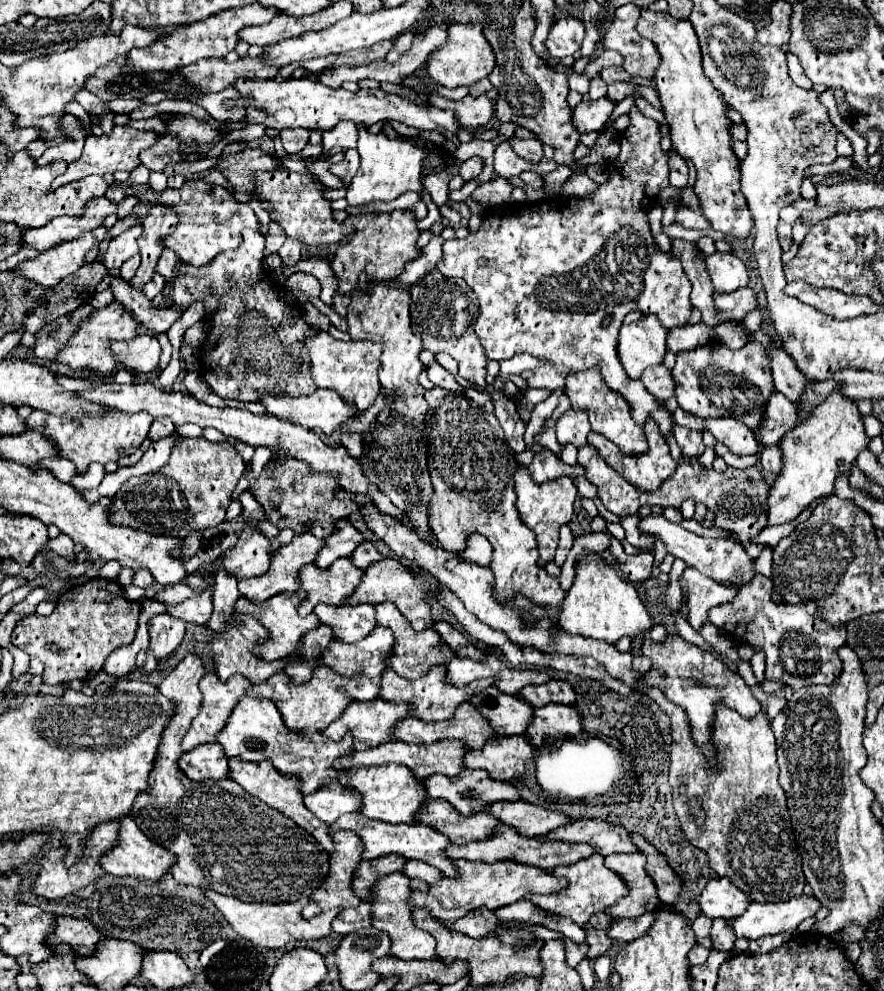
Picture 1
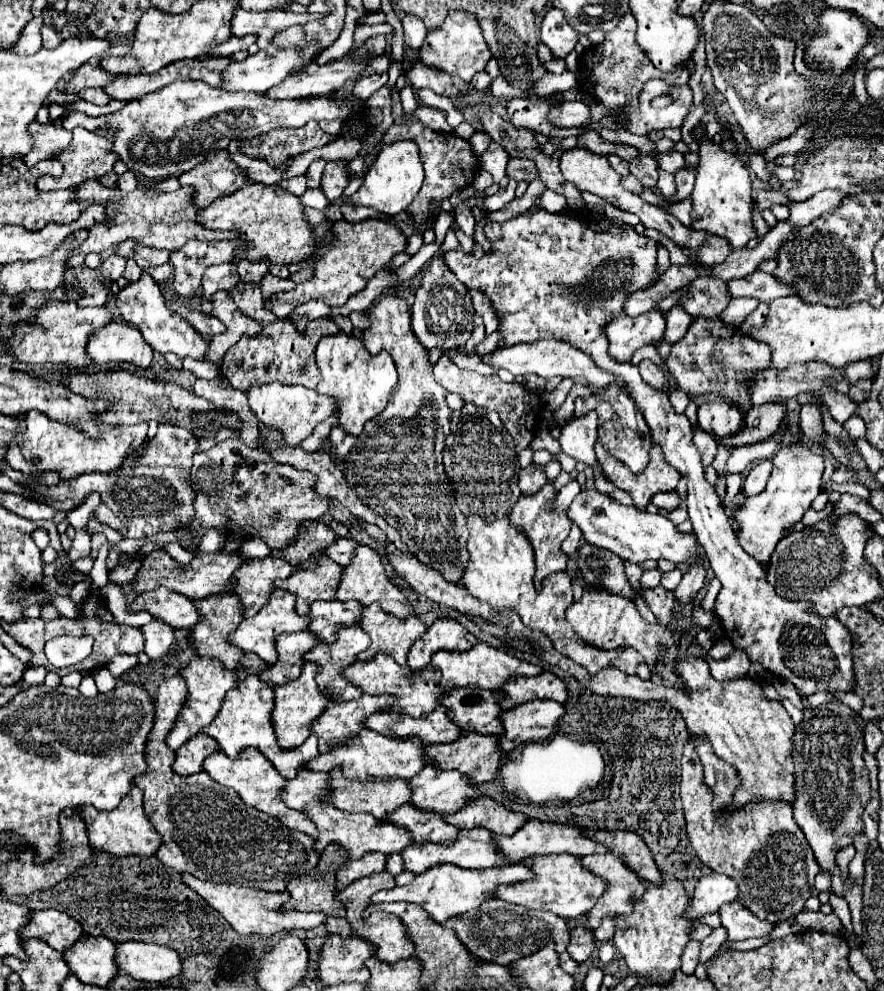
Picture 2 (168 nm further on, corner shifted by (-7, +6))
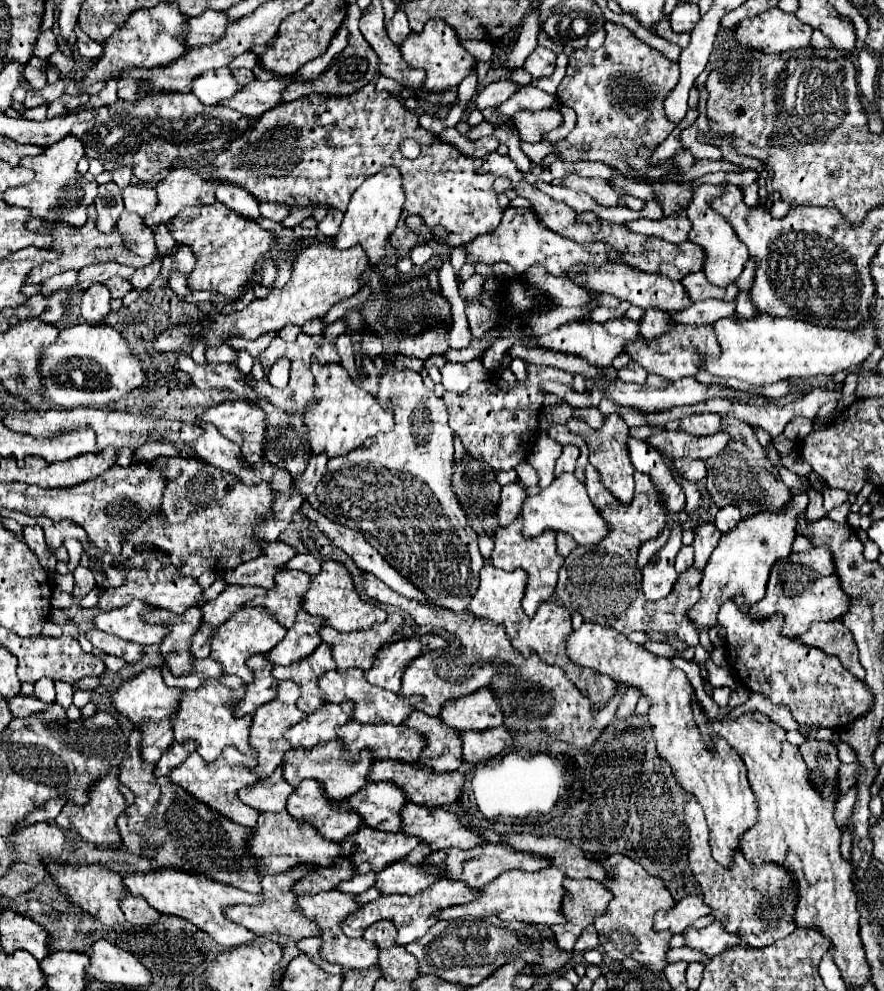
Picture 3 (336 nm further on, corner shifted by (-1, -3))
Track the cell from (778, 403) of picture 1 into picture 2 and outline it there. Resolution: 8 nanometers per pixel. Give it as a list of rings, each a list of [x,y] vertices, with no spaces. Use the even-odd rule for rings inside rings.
[[[773,402],[773,404],[753,406],[743,416],[741,432],[737,432],[737,436],[719,438],[719,444],[727,446],[727,448],[737,448],[737,446],[749,446],[749,444],[769,440],[779,430],[785,414],[787,414],[785,404],[775,404]]]

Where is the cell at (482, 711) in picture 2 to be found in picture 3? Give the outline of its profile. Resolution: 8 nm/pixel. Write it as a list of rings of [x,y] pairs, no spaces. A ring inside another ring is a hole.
[[[413,711],[403,723],[405,727],[415,727],[419,733],[427,735],[427,749],[421,753],[419,763],[435,771],[453,771],[463,763],[463,743],[461,731],[447,727],[439,717],[425,715],[423,711]]]

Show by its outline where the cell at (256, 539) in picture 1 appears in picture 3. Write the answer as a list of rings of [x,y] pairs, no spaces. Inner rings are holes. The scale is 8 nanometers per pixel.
[[[151,561],[149,565],[145,565],[145,569],[133,569],[131,575],[127,575],[127,581],[125,585],[121,587],[111,587],[111,589],[105,589],[101,593],[101,599],[99,599],[99,607],[103,611],[111,611],[111,609],[119,609],[119,607],[125,607],[129,601],[133,599],[141,599],[153,607],[163,607],[163,609],[169,609],[171,613],[183,613],[187,611],[189,607],[197,605],[197,601],[203,597],[203,589],[201,585],[197,583],[195,577],[185,577],[181,575],[173,565],[167,565],[167,567],[161,567],[159,561]]]

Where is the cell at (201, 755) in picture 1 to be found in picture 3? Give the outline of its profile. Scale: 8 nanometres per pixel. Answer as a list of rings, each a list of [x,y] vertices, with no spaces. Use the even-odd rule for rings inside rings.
[[[185,741],[185,743],[173,743],[165,753],[163,757],[159,759],[157,767],[155,767],[155,773],[159,777],[169,777],[171,771],[175,767],[179,767],[191,753],[197,751],[197,743],[195,741]]]

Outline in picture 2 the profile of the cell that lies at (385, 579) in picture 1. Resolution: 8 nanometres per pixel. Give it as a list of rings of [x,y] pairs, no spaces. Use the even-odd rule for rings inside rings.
[[[367,546],[355,548],[349,566],[345,566],[345,572],[341,574],[341,584],[337,586],[337,600],[343,600],[343,602],[357,600],[361,606],[379,602],[385,612],[389,612],[397,618],[407,618],[409,614],[413,614],[413,608],[407,602],[407,598],[403,596],[403,592],[399,588],[395,588],[391,584],[391,580],[385,576],[385,564],[381,562],[381,558]]]

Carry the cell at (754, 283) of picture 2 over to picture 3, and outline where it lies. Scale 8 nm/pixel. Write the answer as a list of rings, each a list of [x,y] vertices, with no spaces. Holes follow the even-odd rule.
[[[705,299],[691,305],[691,309],[685,309],[685,313],[673,313],[675,323],[689,323],[689,325],[711,325],[723,317],[735,315],[735,299],[723,301],[723,299]]]

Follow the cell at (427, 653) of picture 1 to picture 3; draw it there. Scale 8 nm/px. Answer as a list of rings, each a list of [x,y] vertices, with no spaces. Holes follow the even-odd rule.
[[[389,621],[373,625],[371,629],[341,633],[333,627],[323,627],[323,641],[333,647],[333,657],[337,661],[339,671],[347,671],[351,667],[361,667],[369,671],[375,663],[375,657],[381,647],[389,645],[391,639],[397,637],[401,623]]]

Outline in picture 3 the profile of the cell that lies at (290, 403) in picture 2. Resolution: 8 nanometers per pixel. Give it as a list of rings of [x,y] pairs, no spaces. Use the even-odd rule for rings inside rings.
[[[225,401],[207,409],[201,419],[211,421],[225,437],[237,441],[247,463],[257,465],[263,461],[267,415],[261,407],[247,401]]]

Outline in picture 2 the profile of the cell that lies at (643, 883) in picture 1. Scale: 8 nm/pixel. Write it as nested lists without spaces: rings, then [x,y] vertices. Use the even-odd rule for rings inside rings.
[[[591,854],[583,858],[585,868],[589,872],[597,872],[607,882],[607,890],[603,892],[601,900],[589,910],[587,914],[587,928],[595,930],[605,916],[619,916],[629,914],[633,904],[643,896],[645,886],[641,884],[639,876],[631,872],[619,856],[613,854]]]

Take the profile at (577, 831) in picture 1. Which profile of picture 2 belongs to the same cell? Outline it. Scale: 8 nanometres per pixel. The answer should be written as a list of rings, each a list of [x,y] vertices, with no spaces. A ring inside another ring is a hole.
[[[539,820],[525,822],[513,836],[493,836],[497,850],[505,860],[511,864],[517,864],[529,856],[545,856],[545,854],[573,854],[573,856],[587,856],[587,854],[605,854],[607,848],[603,844],[597,844],[585,836],[581,836],[581,830],[577,826],[569,824],[547,824]]]

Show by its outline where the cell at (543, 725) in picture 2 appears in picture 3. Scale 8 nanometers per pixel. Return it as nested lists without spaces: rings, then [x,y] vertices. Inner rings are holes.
[[[507,727],[463,731],[461,737],[463,737],[463,759],[471,765],[487,763],[489,759],[501,755],[505,749],[511,749],[515,741],[515,733]]]

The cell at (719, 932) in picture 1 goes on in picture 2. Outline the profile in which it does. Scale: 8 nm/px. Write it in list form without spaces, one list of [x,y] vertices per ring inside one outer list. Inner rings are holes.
[[[715,928],[703,942],[701,942],[701,954],[699,954],[699,964],[705,964],[707,960],[711,960],[715,956],[715,952],[719,950],[719,946],[727,940],[725,928]]]

